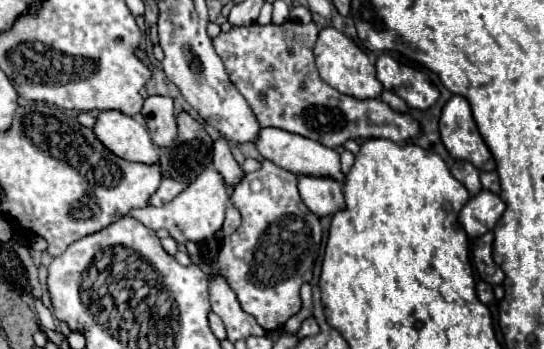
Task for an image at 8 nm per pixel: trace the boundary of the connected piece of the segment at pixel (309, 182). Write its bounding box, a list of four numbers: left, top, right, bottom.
[299,176,345,218]

